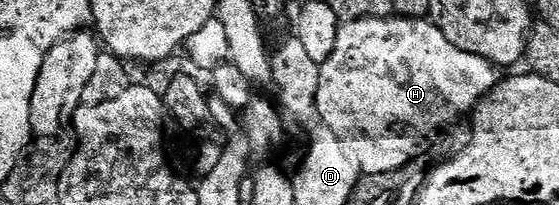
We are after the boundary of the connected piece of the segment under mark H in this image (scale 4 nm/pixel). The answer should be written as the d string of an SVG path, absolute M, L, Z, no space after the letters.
M396 16L391 18L360 18L354 22L344 23L335 40L335 52L331 52L328 60L320 63L320 68L317 98L319 113L323 116L324 123L342 142L344 150L361 170L362 175L395 172L407 165L408 162L412 162L414 158L418 157L420 150L417 149L420 148L421 141L428 134L433 134L436 130L441 130L444 126L459 121L464 114L465 117L472 115L478 104L497 87L499 81L498 67L494 66L492 62L488 62L483 56L463 52L463 48L455 48L455 44L451 44L451 40L447 40L447 36L443 36L443 32L432 20Z

